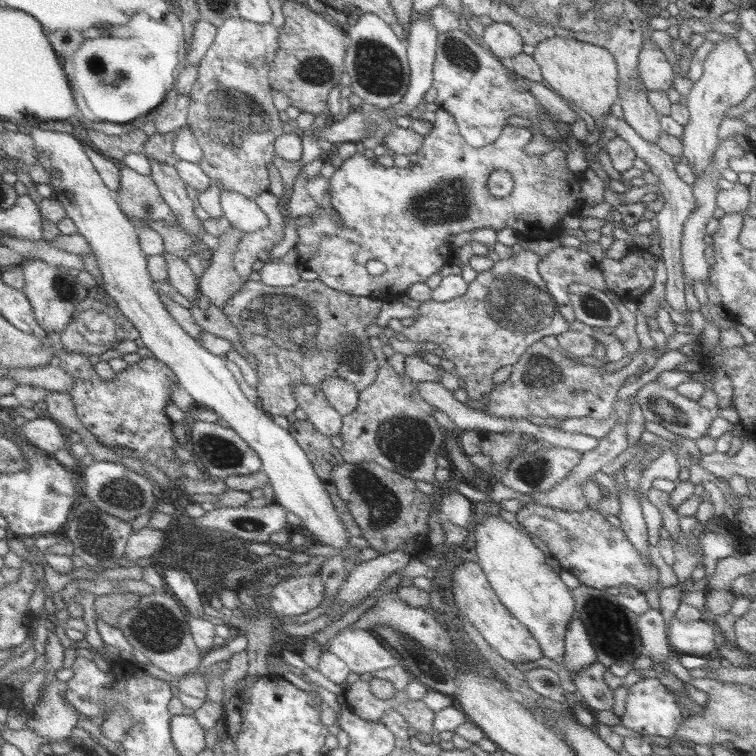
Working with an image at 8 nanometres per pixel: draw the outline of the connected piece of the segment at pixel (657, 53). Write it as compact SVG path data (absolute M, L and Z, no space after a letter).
M651 39L643 40L643 44L638 58L638 71L644 88L647 91L668 92L673 87L675 76L671 63Z

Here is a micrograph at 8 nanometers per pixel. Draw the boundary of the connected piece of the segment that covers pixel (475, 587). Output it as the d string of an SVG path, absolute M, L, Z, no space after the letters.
M462 562L458 564L450 578L455 606L460 615L464 620L472 623L474 628L477 628L484 640L492 646L499 656L512 664L534 662L543 657L539 642L531 635L528 627L514 618L500 603L477 563Z

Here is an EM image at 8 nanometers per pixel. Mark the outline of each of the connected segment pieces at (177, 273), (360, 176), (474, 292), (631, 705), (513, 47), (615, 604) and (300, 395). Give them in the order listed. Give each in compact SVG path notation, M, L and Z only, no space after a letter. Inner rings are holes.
M169 252L162 255L167 256L170 265L169 279L172 284L192 302L201 298L200 276L194 274L194 270L188 265L186 258L180 258Z
M439 109L436 110L432 131L422 136L423 143L416 152L416 163L411 163L410 167L384 167L368 152L357 152L343 160L329 183L330 201L334 210L340 213L344 228L340 228L336 219L320 205L307 214L312 217L312 223L297 228L298 265L316 272L320 282L338 292L384 300L386 294L404 292L411 284L426 282L432 274L439 273L452 252L448 236L480 228L495 231L513 228L516 236L525 240L552 237L564 216L582 203L579 196L582 177L568 168L552 170L544 166L543 154L528 155L524 148L533 135L529 128L507 125L493 143L474 148L458 134L454 118ZM497 170L509 172L513 179L512 193L506 198L492 196L487 188L488 177ZM434 254L444 256L445 260L434 260ZM372 259L384 263L386 270L382 274L373 276L368 273L366 262Z
M523 249L513 257L498 259L490 270L477 273L476 278L469 283L466 292L458 298L446 302L426 301L421 302L414 314L412 326L405 328L396 323L394 330L412 342L428 342L439 346L439 353L446 360L454 362L456 376L464 378L462 387L471 400L488 396L494 390L495 383L492 376L502 366L513 366L524 354L524 351L546 336L558 336L569 330L569 325L560 314L553 296L547 291L545 282L540 276L538 265L541 256L533 251Z
M656 678L643 679L628 687L624 714L619 718L622 726L659 741L674 740L683 723L682 710L675 696Z
M491 23L485 26L482 44L494 57L502 60L521 54L525 43L519 32L510 28L509 24Z
M581 585L571 590L576 606L576 618L586 627L590 642L596 651L597 662L609 668L612 664L628 663L632 667L635 660L644 655L640 633L637 627L638 615L620 604L616 596L603 590L594 590Z
M301 384L296 388L296 395L300 410L306 413L306 421L318 432L329 437L339 434L342 426L341 414L330 406L319 386Z

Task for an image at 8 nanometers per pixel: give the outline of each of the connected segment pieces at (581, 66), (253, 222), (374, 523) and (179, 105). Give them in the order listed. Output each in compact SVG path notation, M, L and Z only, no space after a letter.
M558 36L542 40L535 48L532 59L538 64L542 80L548 88L558 93L562 100L566 99L566 102L571 102L589 114L596 128L602 132L602 128L605 129L604 116L619 101L617 68L612 54L597 45Z
M222 191L222 206L225 217L246 233L270 226L269 214L254 199L238 192Z
M344 462L333 468L332 476L336 492L352 512L352 518L362 530L361 538L367 540L370 548L380 555L404 550L412 558L418 558L431 549L429 512L436 500L433 495L416 489L415 481L373 462Z
M176 89L172 90L160 106L160 110L157 111L158 114L150 116L157 133L170 135L189 127L191 105L191 96L182 95Z

